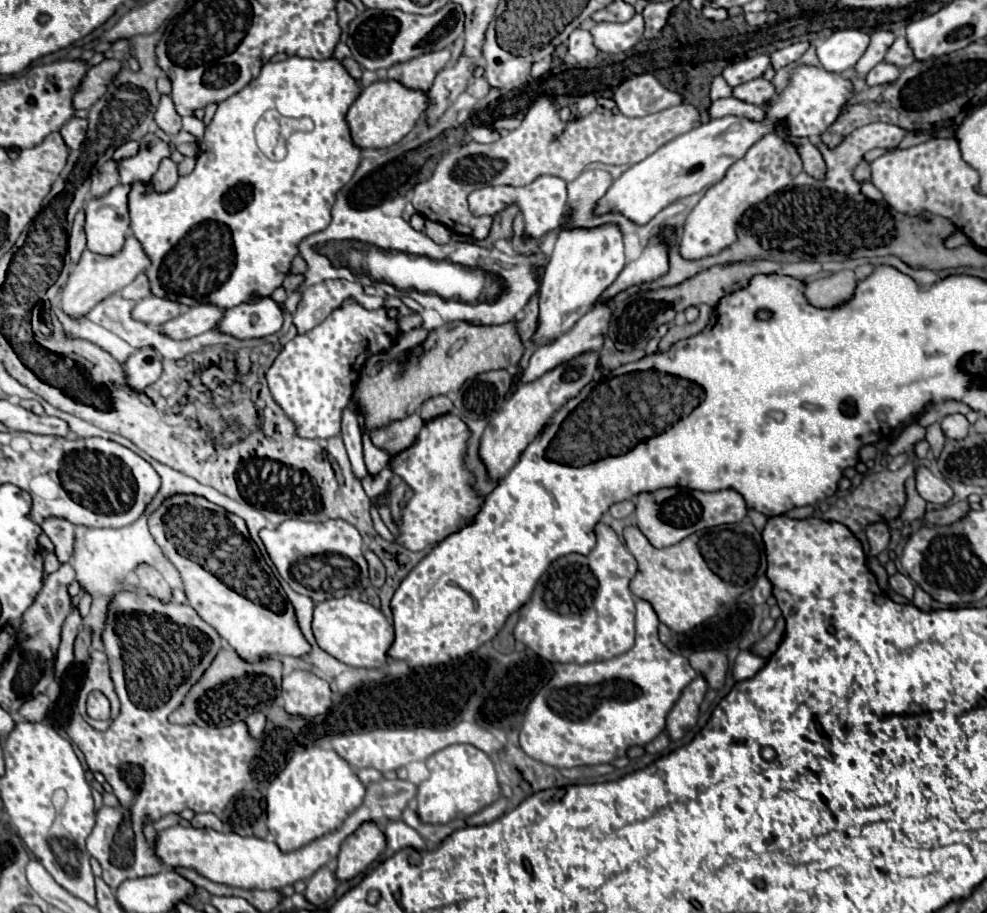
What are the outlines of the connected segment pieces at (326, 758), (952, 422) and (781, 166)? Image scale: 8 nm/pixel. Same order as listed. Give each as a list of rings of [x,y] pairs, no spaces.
[[[304,748],[290,758],[290,764],[274,778],[266,794],[268,830],[282,852],[298,850],[312,840],[334,832],[342,822],[362,804],[364,784],[356,776],[356,770],[338,756],[334,750]]]
[[[950,414],[950,416],[944,416],[940,424],[942,424],[944,434],[946,434],[948,438],[952,438],[952,440],[966,438],[968,428],[970,428],[966,416],[962,416],[962,414]]]
[[[770,134],[758,140],[758,144],[754,144],[754,148],[748,148],[746,156],[742,156],[742,160],[736,160],[728,168],[726,176],[718,184],[708,188],[706,194],[700,198],[700,202],[690,210],[680,238],[680,256],[686,260],[698,260],[714,256],[722,252],[722,248],[734,244],[734,240],[738,240],[736,226],[738,220],[744,216],[744,212],[750,206],[766,200],[770,194],[788,186],[792,178],[800,172],[802,172],[802,158],[798,156],[794,146],[782,140],[782,136]]]

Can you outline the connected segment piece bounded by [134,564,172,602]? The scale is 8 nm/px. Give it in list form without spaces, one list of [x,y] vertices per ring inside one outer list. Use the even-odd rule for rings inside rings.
[[[140,564],[136,570],[134,570],[136,578],[138,578],[138,584],[150,594],[150,596],[156,596],[160,598],[162,602],[168,602],[172,598],[172,590],[170,586],[166,584],[166,580],[162,578],[162,574],[148,566],[148,564]]]

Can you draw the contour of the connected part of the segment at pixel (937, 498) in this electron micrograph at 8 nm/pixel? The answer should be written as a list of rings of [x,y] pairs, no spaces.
[[[926,466],[916,468],[916,490],[924,500],[930,500],[938,506],[946,504],[954,496],[952,488],[944,482],[944,478],[934,476],[932,470]]]

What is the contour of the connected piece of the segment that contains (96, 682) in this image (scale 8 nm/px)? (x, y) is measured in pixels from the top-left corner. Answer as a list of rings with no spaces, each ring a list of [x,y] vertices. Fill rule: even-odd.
[[[92,650],[90,652],[90,658],[88,658],[88,670],[86,670],[86,678],[84,678],[84,684],[80,688],[80,696],[78,696],[78,710],[82,714],[82,718],[96,730],[106,730],[110,726],[110,722],[118,716],[120,712],[120,704],[118,704],[118,696],[114,692],[114,686],[112,686],[112,680],[110,680],[110,674],[108,674],[108,660],[106,660],[106,654],[104,652],[98,652],[98,650]],[[92,690],[100,690],[112,704],[112,716],[110,720],[106,722],[98,722],[98,720],[92,720],[88,714],[86,714],[86,698]]]

